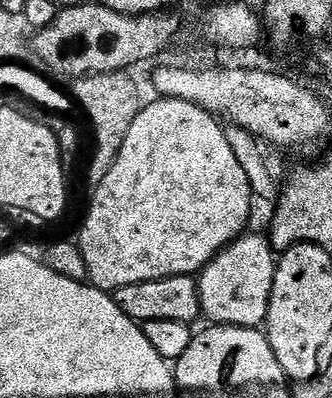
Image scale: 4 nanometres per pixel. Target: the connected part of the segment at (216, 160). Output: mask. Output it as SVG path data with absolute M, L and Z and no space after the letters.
M154 98L151 104L149 101L138 113L136 122L132 122L132 130L128 130L128 138L124 138L124 146L120 146L120 154L116 158L116 162L108 170L104 182L97 184L93 191L94 197L90 200L90 213L87 214L86 221L82 224L82 233L76 236L77 246L84 254L84 263L88 266L89 283L102 292L111 293L116 306L120 306L120 310L124 310L124 314L128 314L128 318L138 321L141 325L156 322L157 319L168 319L170 322L184 322L193 325L194 319L202 316L198 281L194 275L201 273L202 269L226 245L243 235L247 231L246 223L250 220L252 193L248 186L248 177L244 175L244 169L236 159L236 154L232 154L232 146L228 146L225 127L211 113L205 112L203 108L192 102Z

